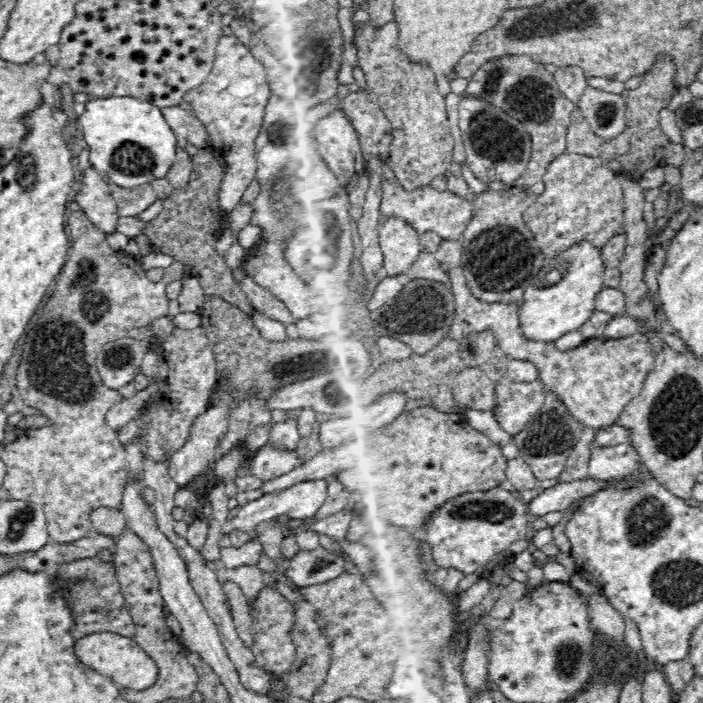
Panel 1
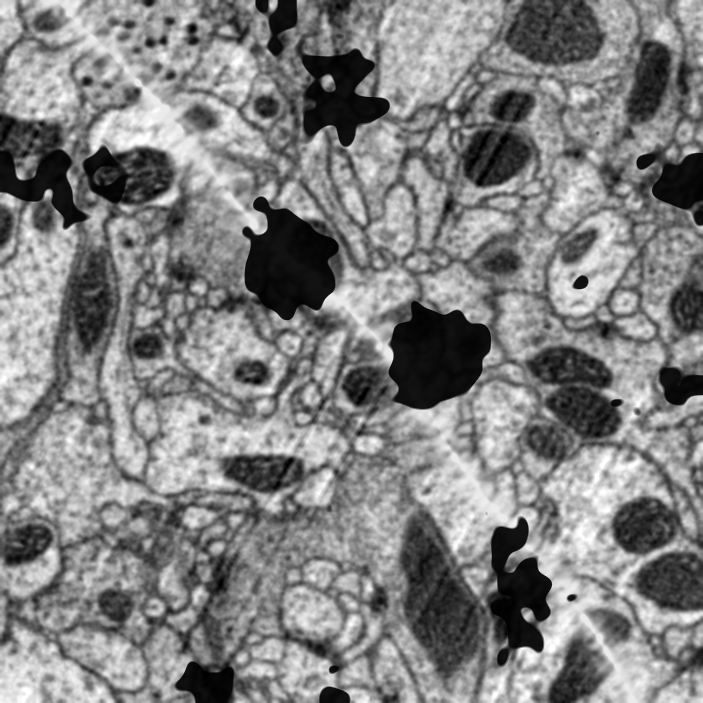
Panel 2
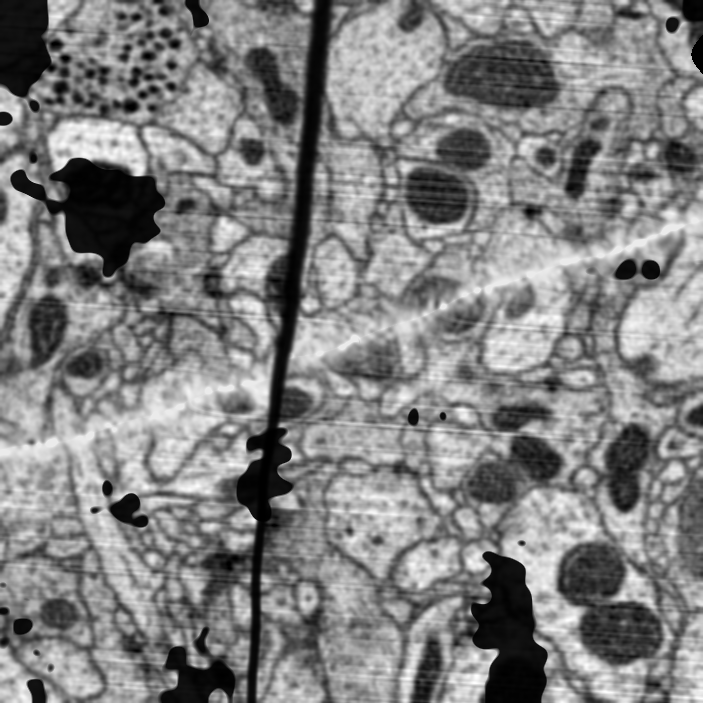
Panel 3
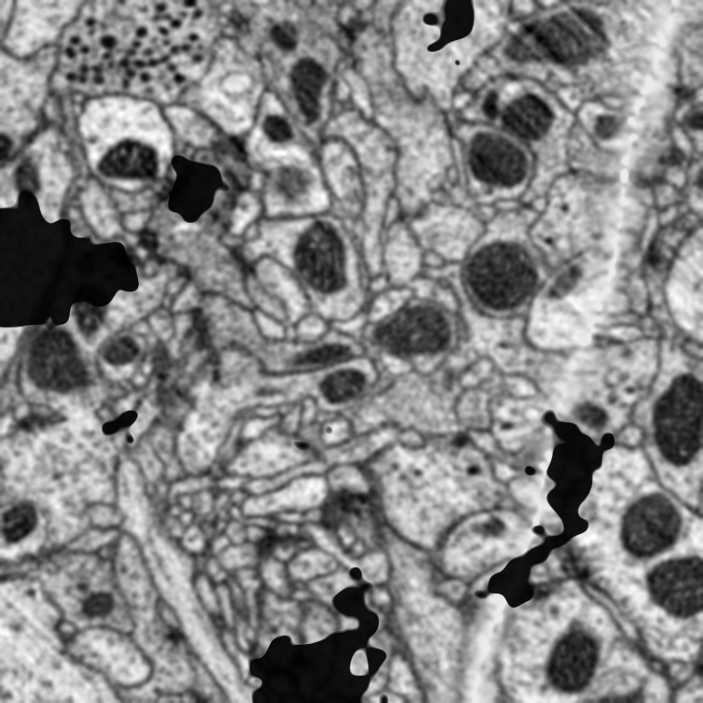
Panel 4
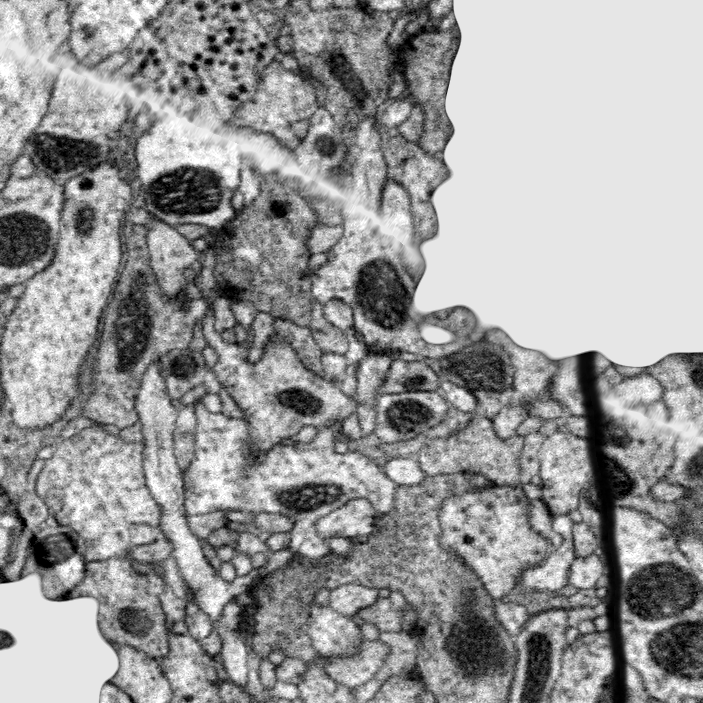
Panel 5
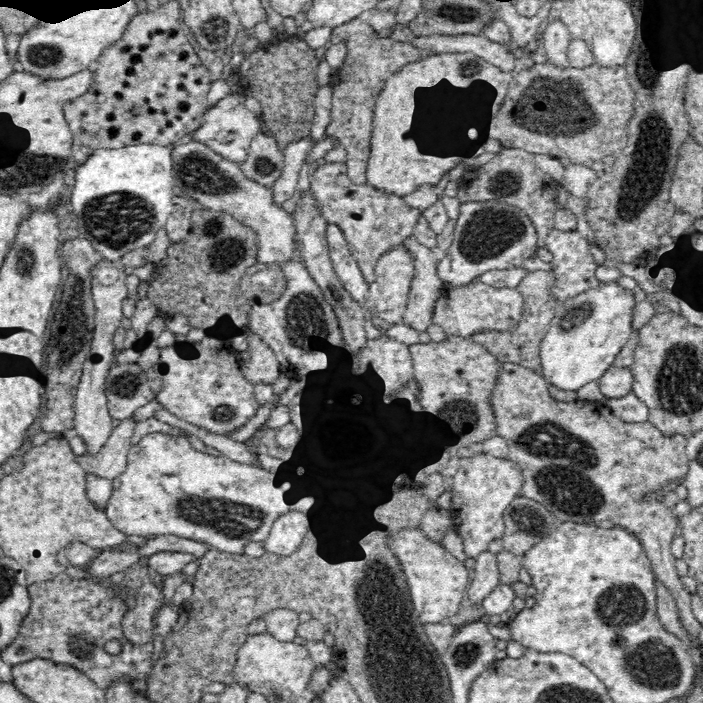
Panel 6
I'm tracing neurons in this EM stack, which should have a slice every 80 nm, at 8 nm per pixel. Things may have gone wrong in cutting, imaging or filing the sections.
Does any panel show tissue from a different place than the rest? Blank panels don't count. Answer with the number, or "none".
none

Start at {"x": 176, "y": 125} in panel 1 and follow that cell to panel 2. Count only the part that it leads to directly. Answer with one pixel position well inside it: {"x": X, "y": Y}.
{"x": 198, "y": 115}

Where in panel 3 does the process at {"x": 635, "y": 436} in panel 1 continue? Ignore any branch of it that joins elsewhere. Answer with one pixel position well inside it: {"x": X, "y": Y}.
{"x": 626, "y": 455}

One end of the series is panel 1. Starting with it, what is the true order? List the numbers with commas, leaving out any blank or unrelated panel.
1, 4, 3, 5, 2, 6

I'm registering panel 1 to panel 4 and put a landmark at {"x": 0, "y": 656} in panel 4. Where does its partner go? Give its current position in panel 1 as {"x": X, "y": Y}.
{"x": 3, "y": 660}

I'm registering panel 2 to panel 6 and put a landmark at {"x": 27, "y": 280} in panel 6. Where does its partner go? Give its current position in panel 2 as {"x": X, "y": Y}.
{"x": 49, "y": 245}

